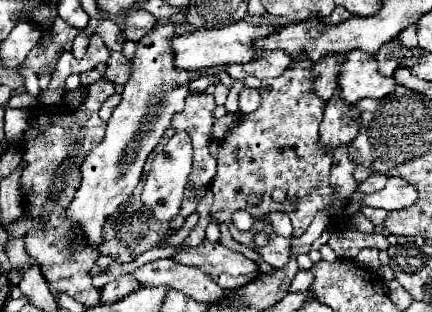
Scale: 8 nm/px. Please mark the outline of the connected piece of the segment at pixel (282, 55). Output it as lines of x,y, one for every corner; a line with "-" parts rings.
276,49
276,51
270,51
270,55
266,55
266,59
258,59
258,63
230,65
226,71
232,79
246,79
246,77
266,79
266,77
282,75
286,71
286,67
290,67
292,61
296,61
292,55

